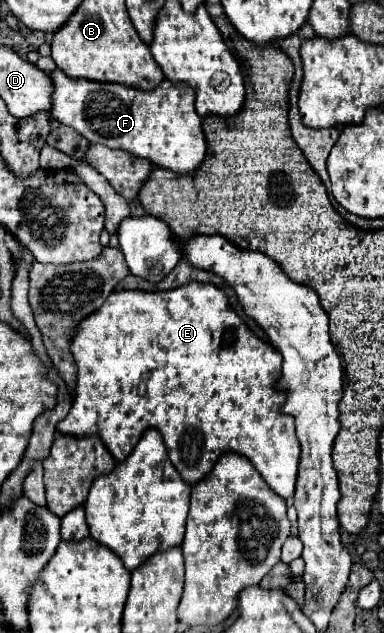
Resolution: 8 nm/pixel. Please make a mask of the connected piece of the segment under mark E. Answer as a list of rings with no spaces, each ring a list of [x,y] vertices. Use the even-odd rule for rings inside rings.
[[[186,283],[186,285],[170,289],[170,291],[142,291],[142,289],[112,291],[112,295],[108,295],[108,299],[100,307],[100,311],[94,311],[92,315],[88,315],[88,319],[82,319],[78,323],[78,327],[70,339],[70,353],[72,353],[74,363],[78,367],[78,375],[76,375],[76,391],[74,391],[72,409],[66,415],[66,419],[58,423],[60,433],[66,433],[66,435],[94,435],[96,433],[102,437],[102,441],[106,443],[106,447],[114,455],[114,459],[124,461],[132,453],[134,445],[138,443],[140,435],[146,429],[158,429],[164,437],[172,465],[176,467],[176,471],[180,471],[182,479],[190,485],[204,479],[204,475],[210,473],[210,469],[214,467],[214,463],[218,461],[218,457],[222,453],[234,451],[234,453],[250,459],[250,463],[256,467],[256,471],[264,477],[264,481],[268,483],[268,487],[274,493],[278,493],[284,499],[294,495],[300,445],[298,445],[298,439],[294,433],[294,419],[280,411],[280,407],[286,399],[286,391],[276,389],[276,381],[280,377],[280,367],[282,367],[280,351],[276,351],[276,347],[272,347],[272,343],[258,339],[246,327],[246,323],[230,309],[226,295],[218,287],[214,287],[210,283]]]

